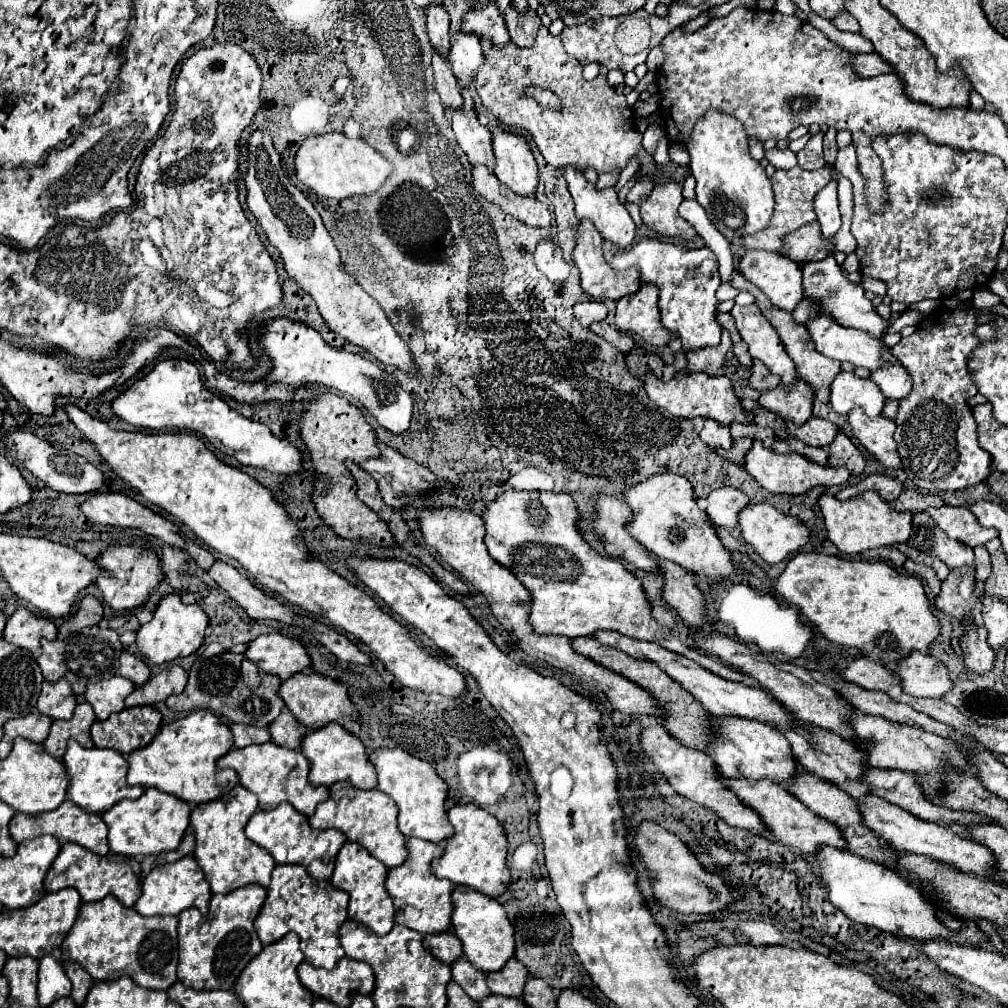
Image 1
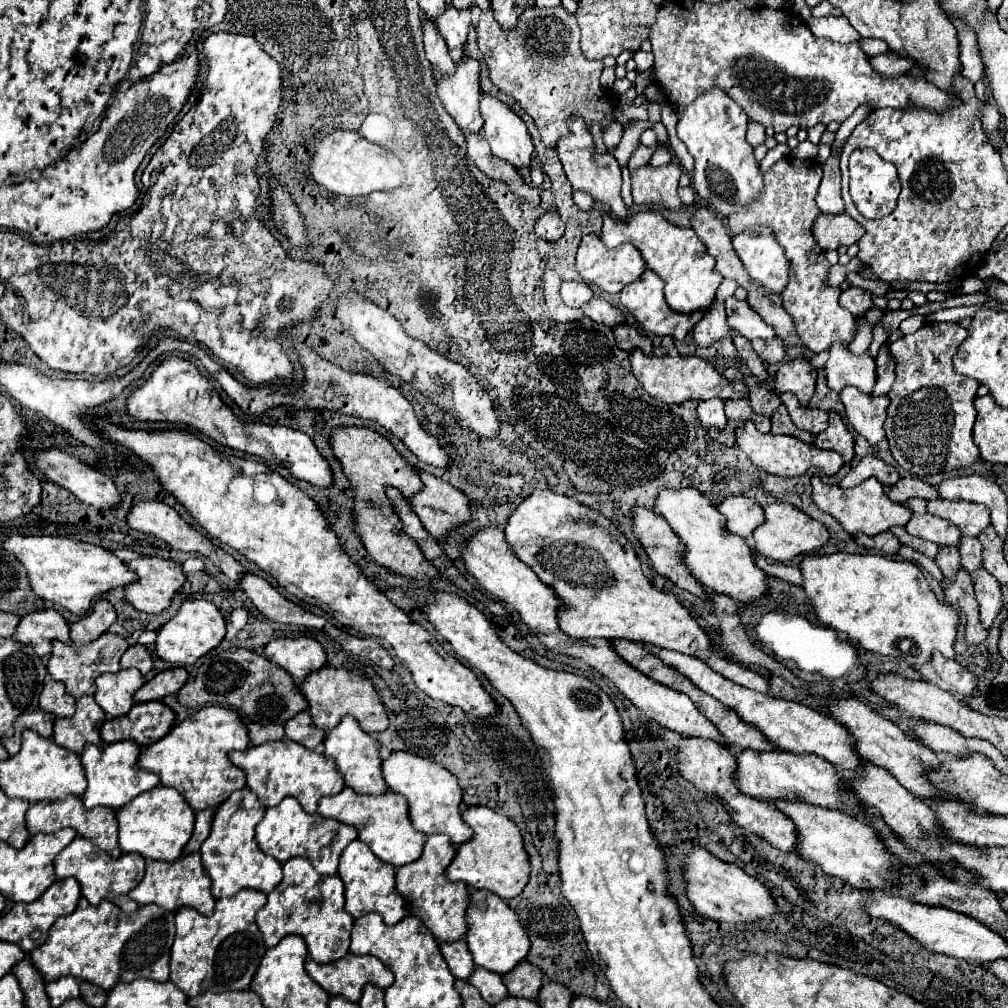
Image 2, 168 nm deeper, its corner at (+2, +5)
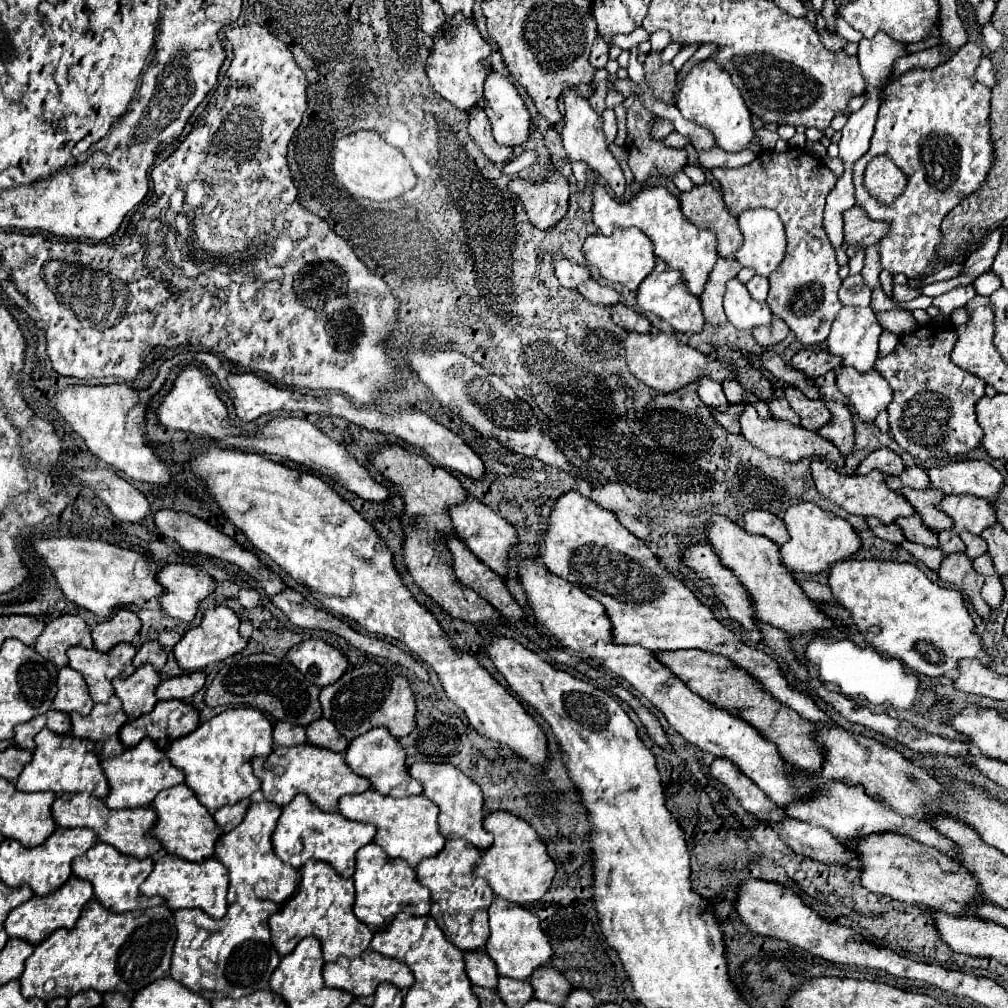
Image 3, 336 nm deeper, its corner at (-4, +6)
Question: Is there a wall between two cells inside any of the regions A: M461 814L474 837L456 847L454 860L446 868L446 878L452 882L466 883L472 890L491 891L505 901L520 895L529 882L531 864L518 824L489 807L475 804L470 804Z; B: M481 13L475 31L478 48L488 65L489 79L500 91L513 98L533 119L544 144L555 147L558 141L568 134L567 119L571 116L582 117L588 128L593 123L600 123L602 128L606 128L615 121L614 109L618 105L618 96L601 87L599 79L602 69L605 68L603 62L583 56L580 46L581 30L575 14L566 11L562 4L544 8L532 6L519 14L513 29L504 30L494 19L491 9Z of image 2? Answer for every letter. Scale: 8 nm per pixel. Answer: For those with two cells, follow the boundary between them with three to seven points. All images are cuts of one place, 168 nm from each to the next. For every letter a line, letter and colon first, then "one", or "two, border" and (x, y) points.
A: one
B: one

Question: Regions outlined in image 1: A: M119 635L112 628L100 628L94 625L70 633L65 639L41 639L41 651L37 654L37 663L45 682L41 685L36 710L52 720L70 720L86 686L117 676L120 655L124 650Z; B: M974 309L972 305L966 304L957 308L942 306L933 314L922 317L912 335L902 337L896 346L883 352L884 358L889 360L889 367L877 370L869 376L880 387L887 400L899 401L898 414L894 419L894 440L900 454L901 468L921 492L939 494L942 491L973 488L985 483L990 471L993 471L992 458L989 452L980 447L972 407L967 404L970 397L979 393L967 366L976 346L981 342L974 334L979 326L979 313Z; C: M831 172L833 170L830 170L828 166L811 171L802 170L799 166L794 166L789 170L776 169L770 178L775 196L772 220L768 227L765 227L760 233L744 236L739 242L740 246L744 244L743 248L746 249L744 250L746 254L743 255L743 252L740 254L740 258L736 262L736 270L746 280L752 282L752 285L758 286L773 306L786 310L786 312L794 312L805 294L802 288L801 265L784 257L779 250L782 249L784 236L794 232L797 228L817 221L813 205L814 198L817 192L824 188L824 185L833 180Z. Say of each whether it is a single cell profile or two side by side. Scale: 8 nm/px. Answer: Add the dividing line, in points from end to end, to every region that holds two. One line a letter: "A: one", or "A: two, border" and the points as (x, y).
A: two, border (45, 681), (53, 682), (62, 677), (78, 699)
B: two, border (889, 349), (889, 352), (907, 371), (912, 380), (909, 394), (899, 401)
C: two, border (746, 249), (760, 248), (778, 251)

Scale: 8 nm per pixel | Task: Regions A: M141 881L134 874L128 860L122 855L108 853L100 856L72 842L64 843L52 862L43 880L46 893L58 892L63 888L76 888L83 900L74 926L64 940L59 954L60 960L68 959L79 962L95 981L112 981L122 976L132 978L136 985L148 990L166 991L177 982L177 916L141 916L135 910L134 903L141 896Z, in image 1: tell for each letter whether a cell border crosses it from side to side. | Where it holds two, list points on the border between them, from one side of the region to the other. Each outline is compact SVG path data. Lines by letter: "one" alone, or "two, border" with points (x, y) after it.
A: two, border (83, 903), (99, 900), (106, 895), (112, 894), (125, 906), (132, 907)

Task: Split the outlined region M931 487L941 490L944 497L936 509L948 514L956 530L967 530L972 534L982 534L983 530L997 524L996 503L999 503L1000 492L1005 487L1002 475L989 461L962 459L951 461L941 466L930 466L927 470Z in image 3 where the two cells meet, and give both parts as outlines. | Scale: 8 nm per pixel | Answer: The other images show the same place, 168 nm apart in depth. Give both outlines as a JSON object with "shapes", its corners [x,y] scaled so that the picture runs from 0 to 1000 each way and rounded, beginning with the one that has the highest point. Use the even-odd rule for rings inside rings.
{"shapes":[[[[954,455],[920,466],[924,483],[937,491],[963,490],[978,496],[984,503],[991,499],[992,488],[997,483],[994,471],[981,457]]],[[[963,490],[937,491],[929,505],[944,514],[948,526],[957,525],[967,531],[974,530],[975,526],[989,520],[987,503]]]]}

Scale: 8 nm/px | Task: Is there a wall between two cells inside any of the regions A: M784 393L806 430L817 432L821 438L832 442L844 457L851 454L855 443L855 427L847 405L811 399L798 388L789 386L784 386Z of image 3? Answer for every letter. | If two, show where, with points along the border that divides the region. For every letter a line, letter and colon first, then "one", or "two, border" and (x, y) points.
A: two, border (826, 403), (825, 406), (830, 414), (830, 419), (816, 431)

